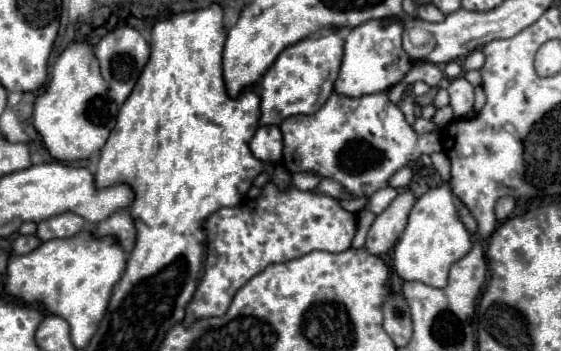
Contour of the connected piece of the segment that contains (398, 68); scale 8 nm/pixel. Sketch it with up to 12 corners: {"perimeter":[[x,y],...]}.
{"perimeter":[[368,20],[346,34],[334,92],[384,92],[412,62],[402,24]]}

